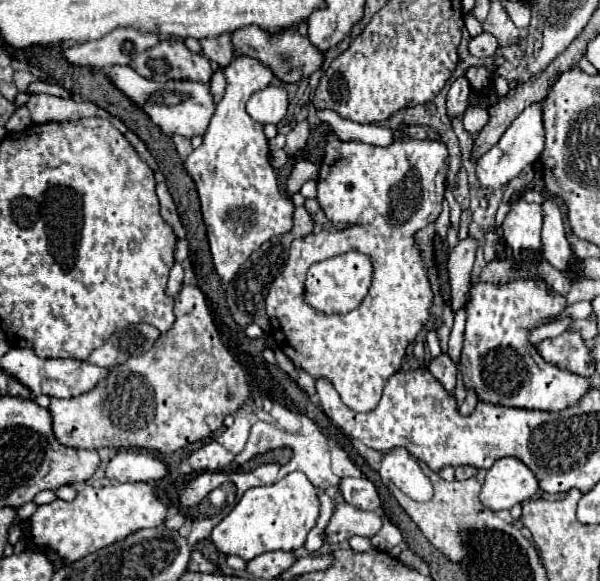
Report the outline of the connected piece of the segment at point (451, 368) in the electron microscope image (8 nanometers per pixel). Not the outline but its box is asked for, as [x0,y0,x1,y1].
[428,353,458,393]

